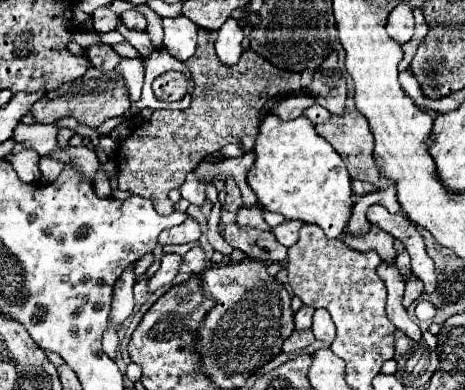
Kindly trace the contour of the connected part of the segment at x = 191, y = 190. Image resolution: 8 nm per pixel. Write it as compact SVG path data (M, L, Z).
M195 173L187 175L187 181L181 185L179 191L181 191L181 197L187 199L189 203L203 205L207 201L207 197L205 197L205 185L203 185L203 181L199 181L195 177Z

